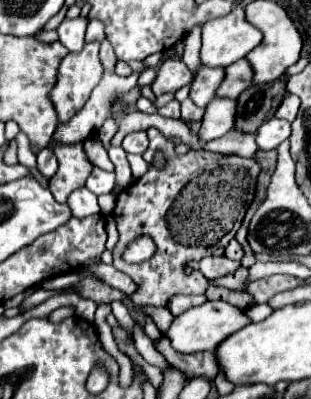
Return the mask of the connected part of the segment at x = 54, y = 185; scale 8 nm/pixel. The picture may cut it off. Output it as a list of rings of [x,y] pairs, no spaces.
[[[82,144],[54,148],[54,154],[60,166],[58,166],[58,172],[50,178],[50,192],[58,202],[66,202],[70,192],[84,186],[94,166],[86,158]]]

